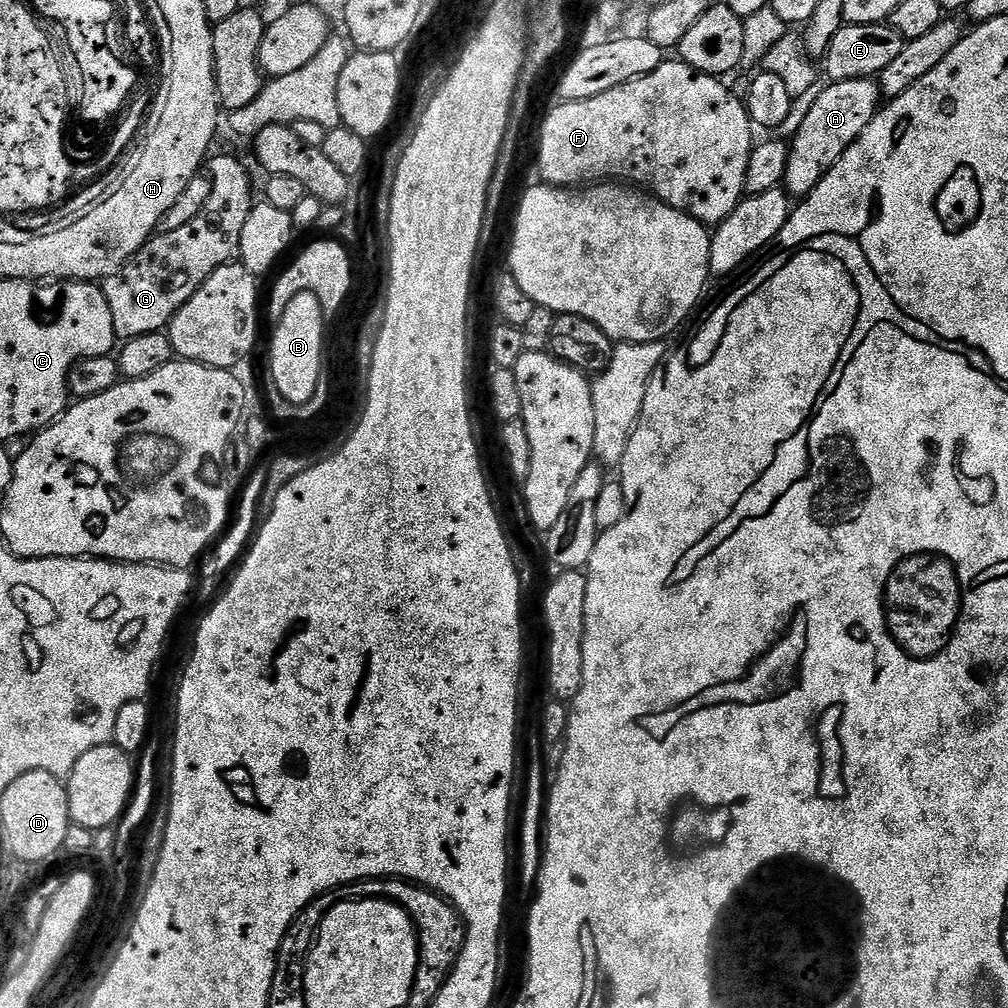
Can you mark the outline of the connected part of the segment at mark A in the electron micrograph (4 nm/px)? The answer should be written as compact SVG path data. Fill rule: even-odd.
M875 79L837 80L827 86L829 88L821 87L811 97L812 105L801 118L796 137L790 140L783 187L792 198L811 194L814 186L818 186L820 179L836 165L844 151L860 137L862 130L870 126L882 107L880 85Z

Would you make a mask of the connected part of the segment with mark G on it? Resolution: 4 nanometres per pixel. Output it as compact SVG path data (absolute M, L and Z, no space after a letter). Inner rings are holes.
M213 155L207 161L206 172L212 178L212 189L206 206L186 226L169 232L157 231L118 270L102 281L106 306L110 306L110 318L114 318L114 334L117 341L138 338L142 334L163 332L168 324L198 294L198 290L218 270L240 259L242 226L250 218L254 203L252 176L248 168L236 156Z

